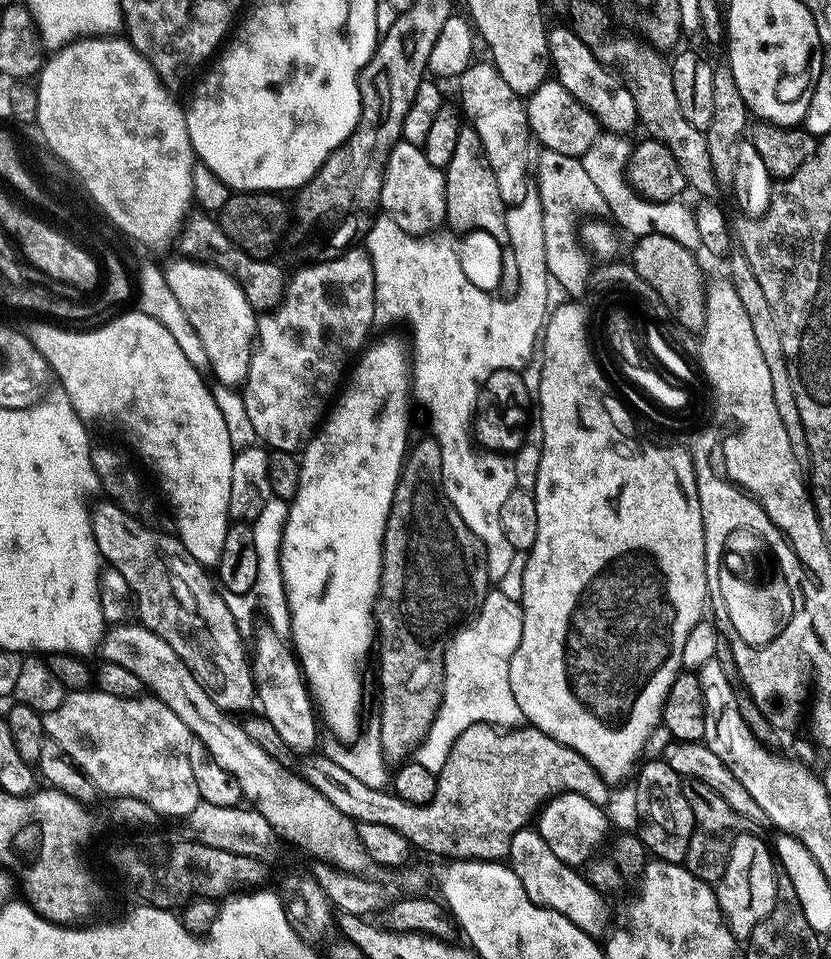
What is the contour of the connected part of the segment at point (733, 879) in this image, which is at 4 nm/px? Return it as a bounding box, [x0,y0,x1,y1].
[715,830,778,942]

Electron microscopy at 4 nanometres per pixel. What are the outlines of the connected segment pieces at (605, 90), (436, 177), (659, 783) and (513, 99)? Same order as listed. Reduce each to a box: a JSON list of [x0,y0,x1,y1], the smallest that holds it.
[[548,28,637,132],[380,138,446,234],[635,758,696,864],[458,62,530,206]]

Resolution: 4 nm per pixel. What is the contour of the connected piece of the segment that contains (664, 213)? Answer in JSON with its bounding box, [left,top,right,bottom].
[579,138,700,250]

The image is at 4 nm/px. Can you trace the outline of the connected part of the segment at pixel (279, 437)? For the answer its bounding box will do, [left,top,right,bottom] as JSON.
[242,247,374,454]

